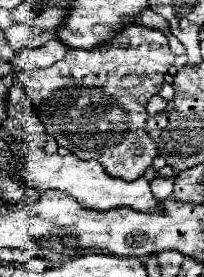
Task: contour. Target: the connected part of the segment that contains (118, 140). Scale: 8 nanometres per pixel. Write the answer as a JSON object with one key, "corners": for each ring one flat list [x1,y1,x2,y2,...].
{"corners":[[128,24,102,46,98,44,92,50,70,49,66,58,46,70,40,68,34,72,16,74,16,84,26,88,36,114,46,128,46,134,52,136,60,146,68,148,82,160,100,160,100,164,104,164,106,172,112,176,136,180,136,176,142,176,158,154,156,144,146,132,146,102,152,94,160,92,164,76,175,58,162,31]]}

